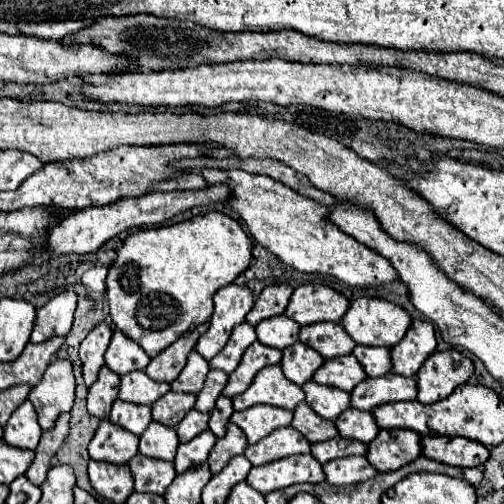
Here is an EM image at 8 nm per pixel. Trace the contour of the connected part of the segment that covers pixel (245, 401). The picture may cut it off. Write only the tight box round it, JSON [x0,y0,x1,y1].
[233,366,303,410]

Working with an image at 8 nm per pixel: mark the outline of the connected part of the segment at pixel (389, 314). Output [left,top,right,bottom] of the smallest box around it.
[341,298,409,348]

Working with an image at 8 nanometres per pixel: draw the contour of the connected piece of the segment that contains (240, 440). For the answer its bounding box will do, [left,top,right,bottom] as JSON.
[209,424,247,474]

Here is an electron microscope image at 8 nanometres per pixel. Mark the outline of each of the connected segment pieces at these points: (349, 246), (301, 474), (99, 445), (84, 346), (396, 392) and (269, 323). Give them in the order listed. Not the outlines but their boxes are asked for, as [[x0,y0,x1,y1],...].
[[201,170,397,286],[247,454,325,494],[89,420,137,464],[79,322,111,386],[351,372,417,410],[255,314,299,350]]

